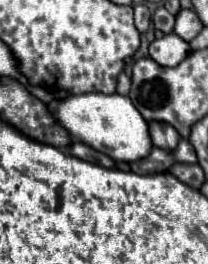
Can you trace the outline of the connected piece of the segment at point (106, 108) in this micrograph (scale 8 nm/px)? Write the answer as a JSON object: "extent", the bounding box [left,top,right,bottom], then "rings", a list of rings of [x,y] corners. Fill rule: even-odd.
{"extent":[47,92,153,162],"rings":[[[101,92],[73,94],[67,96],[65,100],[51,100],[47,104],[47,110],[69,132],[73,140],[81,140],[83,144],[89,144],[91,148],[111,156],[113,160],[121,162],[141,160],[141,156],[147,156],[149,148],[153,146],[149,140],[147,122],[141,116],[141,112],[137,112],[129,96],[101,94]]]}

